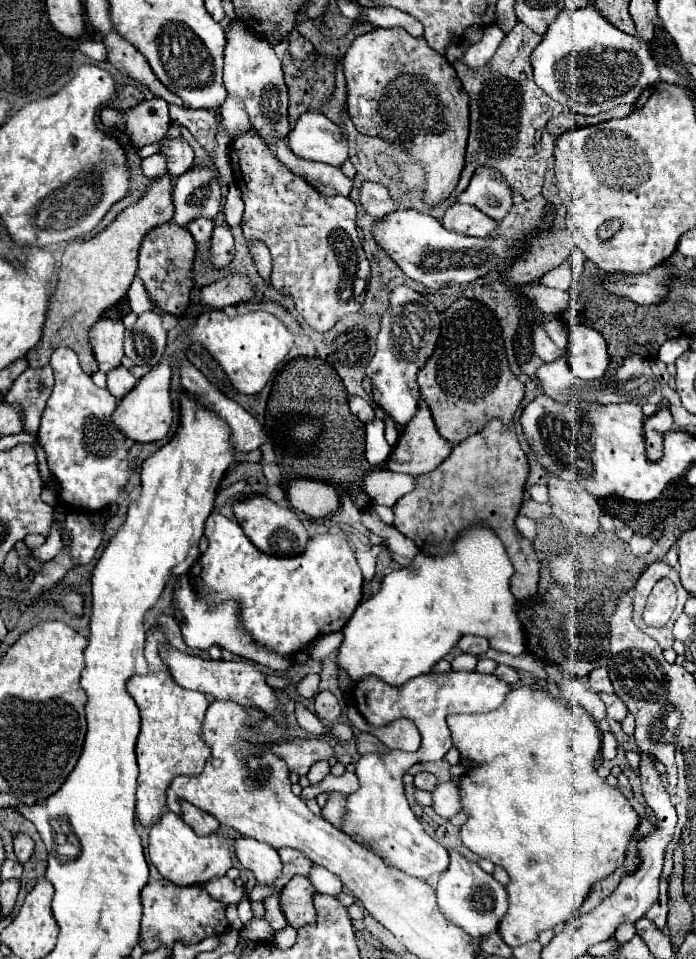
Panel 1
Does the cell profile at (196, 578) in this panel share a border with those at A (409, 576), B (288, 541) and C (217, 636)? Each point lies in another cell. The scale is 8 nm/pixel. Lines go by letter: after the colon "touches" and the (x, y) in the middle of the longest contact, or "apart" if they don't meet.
A: touches (351, 615)
B: touches (262, 550)
C: touches (218, 606)

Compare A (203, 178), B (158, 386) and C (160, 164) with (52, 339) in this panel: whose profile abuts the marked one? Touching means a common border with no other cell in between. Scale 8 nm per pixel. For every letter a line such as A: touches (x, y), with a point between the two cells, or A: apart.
A: touches (172, 201)
B: apart
C: touches (161, 177)

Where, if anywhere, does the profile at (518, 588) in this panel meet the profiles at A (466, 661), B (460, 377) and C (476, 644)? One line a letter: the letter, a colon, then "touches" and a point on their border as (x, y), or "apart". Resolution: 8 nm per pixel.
A: apart
B: touches (483, 427)
C: apart

